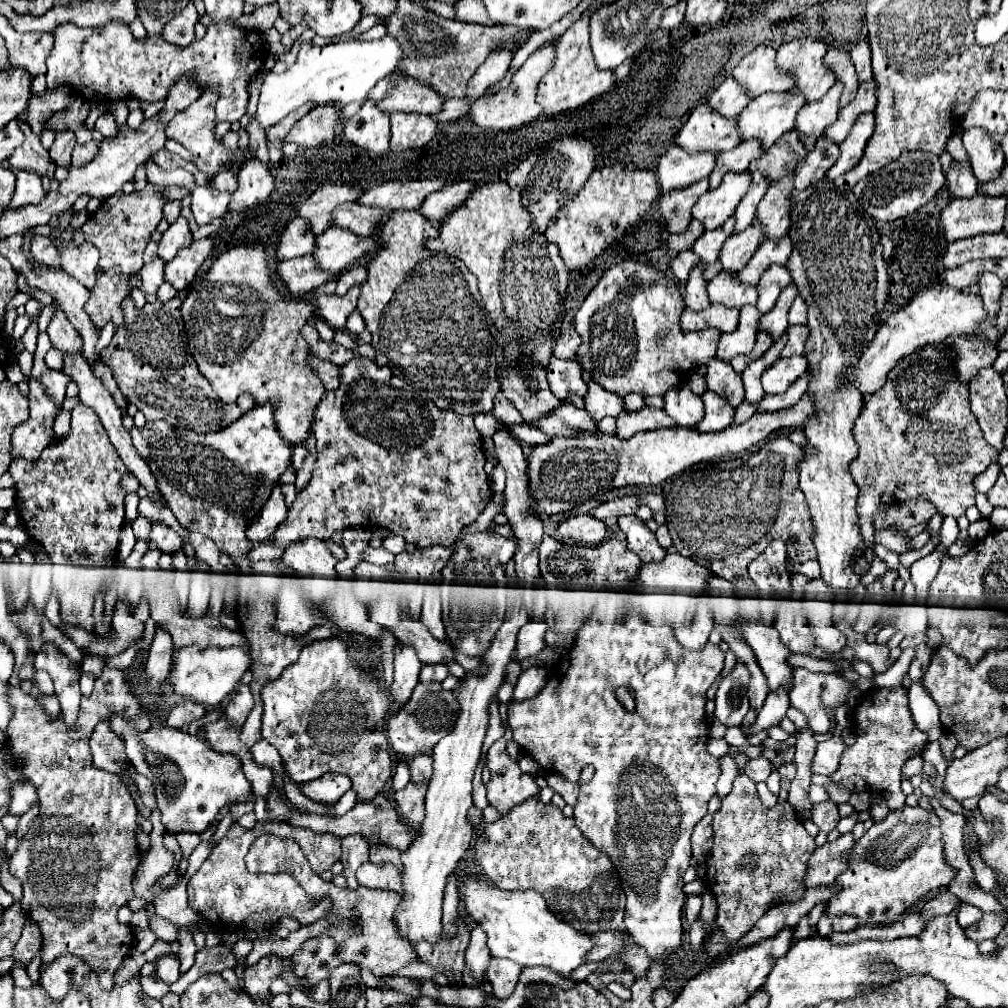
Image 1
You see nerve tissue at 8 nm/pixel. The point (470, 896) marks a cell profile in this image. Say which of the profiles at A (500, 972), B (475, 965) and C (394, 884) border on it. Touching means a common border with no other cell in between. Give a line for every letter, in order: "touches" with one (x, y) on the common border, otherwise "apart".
A: touches (510, 960)
B: touches (486, 937)
C: apart

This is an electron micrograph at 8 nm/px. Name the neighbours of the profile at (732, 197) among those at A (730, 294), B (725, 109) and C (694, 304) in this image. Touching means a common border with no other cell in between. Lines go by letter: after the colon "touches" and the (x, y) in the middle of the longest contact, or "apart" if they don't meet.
A: apart
B: apart
C: apart

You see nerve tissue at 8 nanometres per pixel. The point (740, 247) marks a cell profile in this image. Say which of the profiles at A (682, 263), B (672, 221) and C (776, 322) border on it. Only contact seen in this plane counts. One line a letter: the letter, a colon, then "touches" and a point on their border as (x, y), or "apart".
A: apart
B: apart
C: apart

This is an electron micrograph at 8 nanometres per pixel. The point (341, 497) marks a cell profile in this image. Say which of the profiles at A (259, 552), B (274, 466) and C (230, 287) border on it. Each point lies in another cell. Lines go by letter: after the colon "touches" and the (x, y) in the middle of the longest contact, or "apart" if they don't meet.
A: touches (277, 543)
B: apart
C: touches (317, 403)

